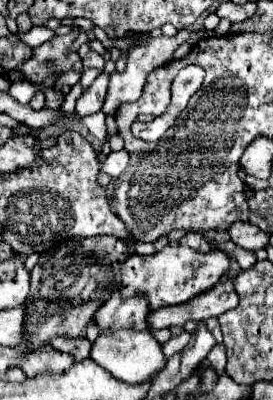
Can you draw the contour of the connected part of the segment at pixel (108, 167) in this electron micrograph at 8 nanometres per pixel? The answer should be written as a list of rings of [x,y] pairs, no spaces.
[[[119,150],[119,152],[111,152],[103,162],[101,162],[101,172],[117,178],[129,164],[129,152],[127,150]]]

